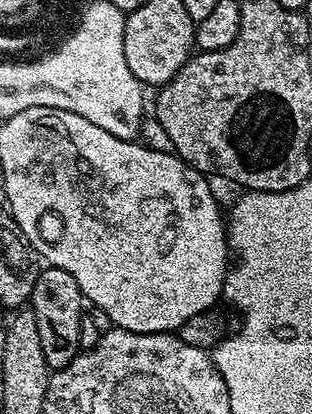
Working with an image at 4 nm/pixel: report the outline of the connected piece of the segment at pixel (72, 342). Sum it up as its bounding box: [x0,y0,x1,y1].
[30,268,85,370]

